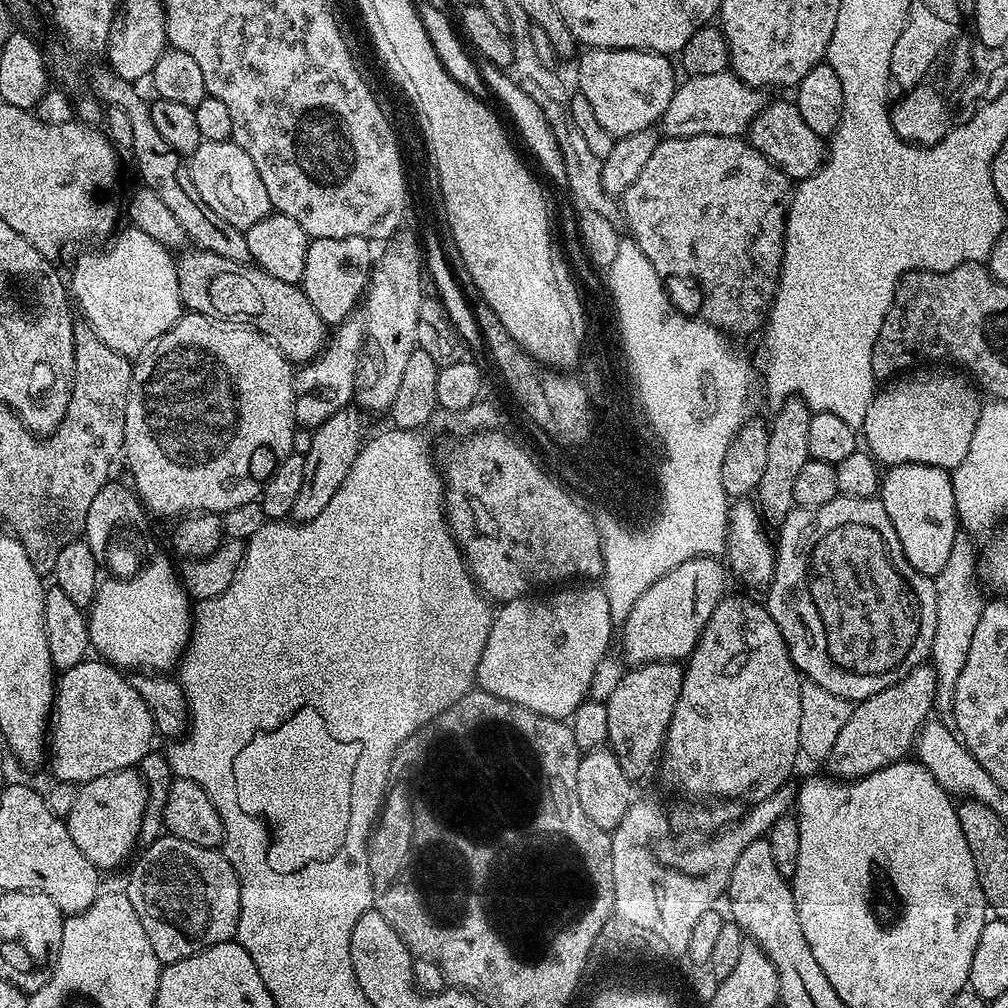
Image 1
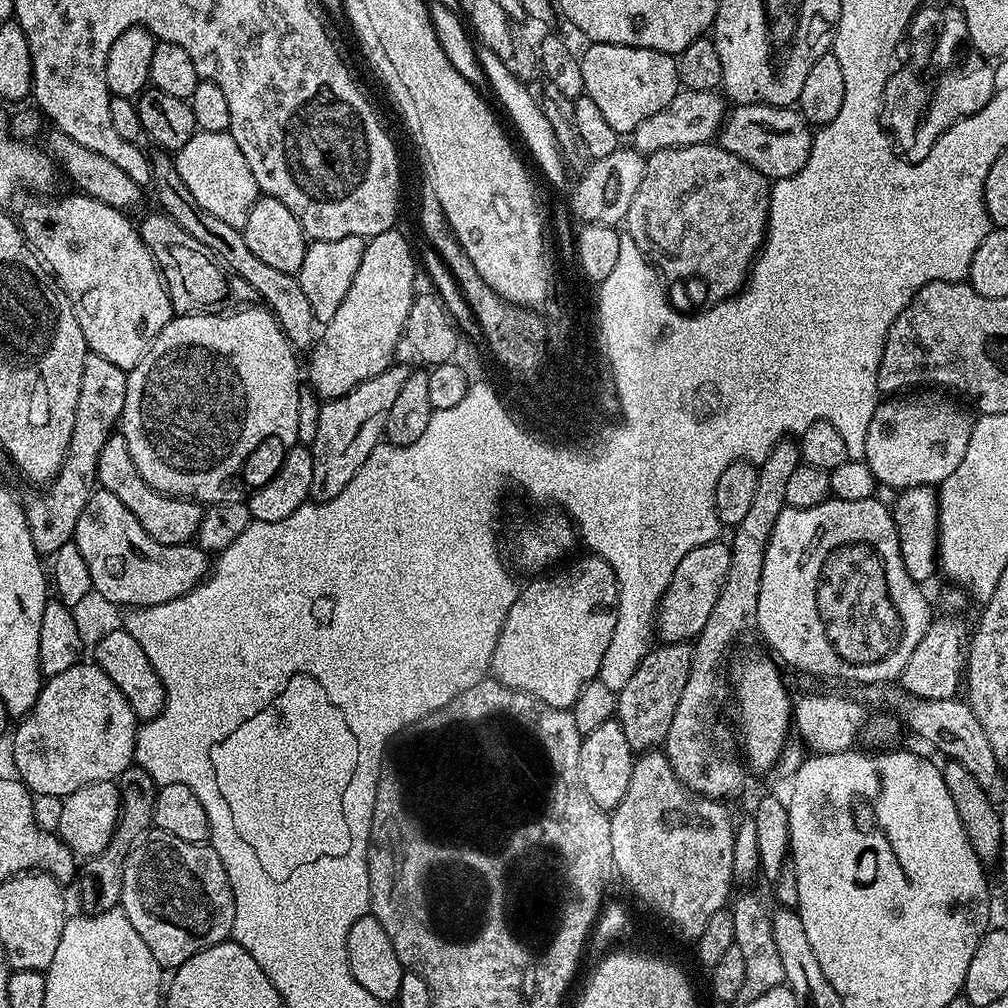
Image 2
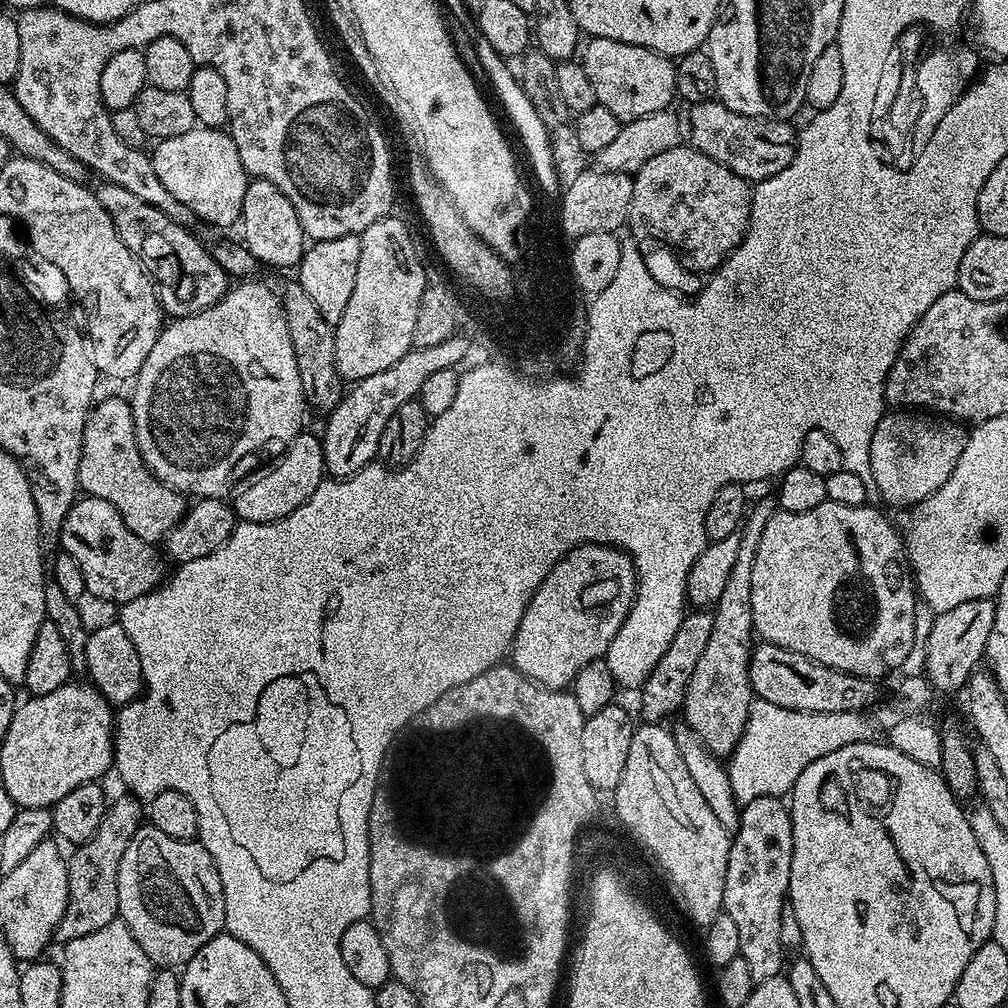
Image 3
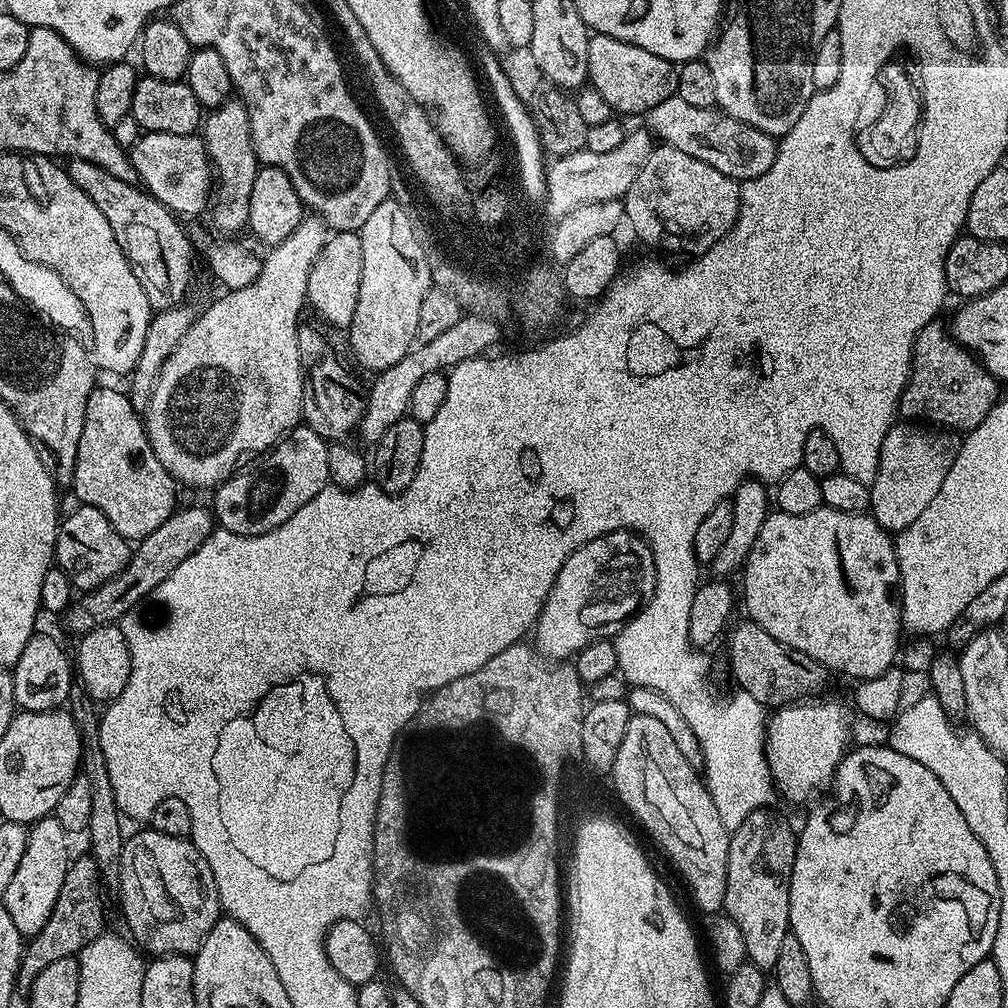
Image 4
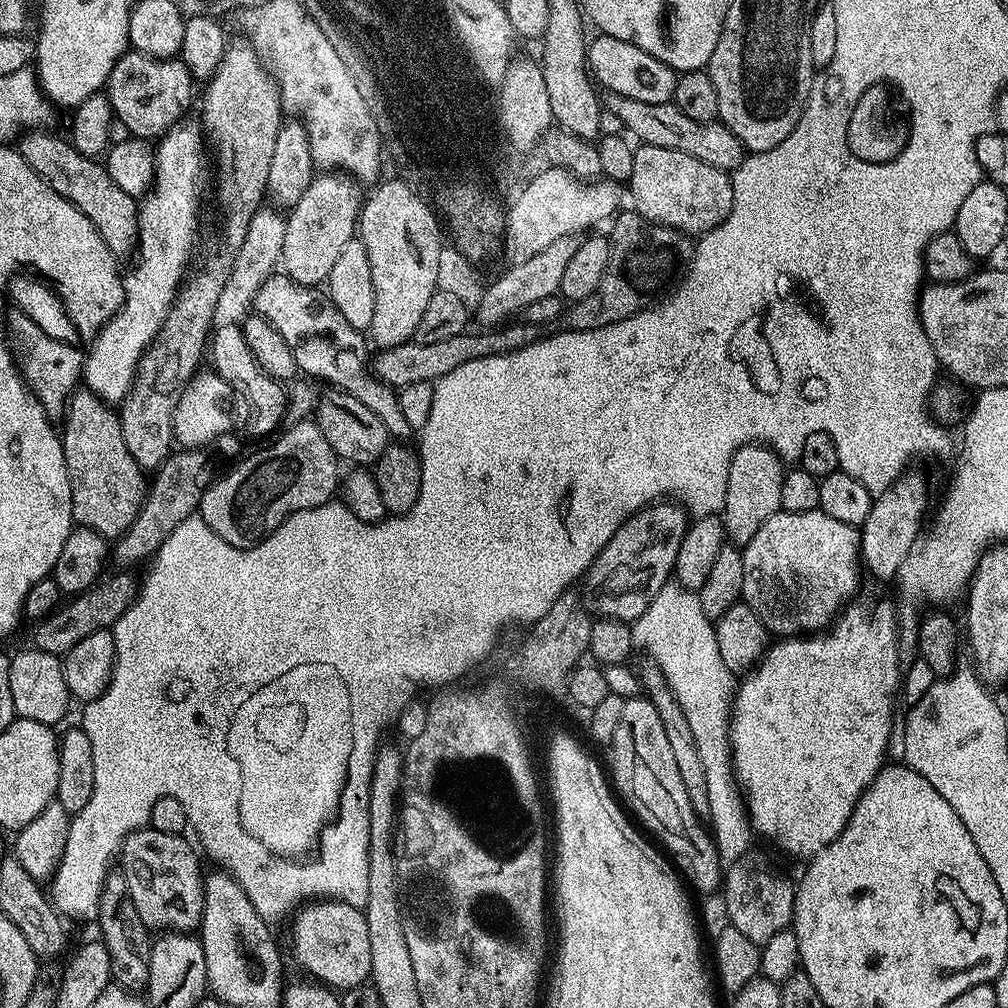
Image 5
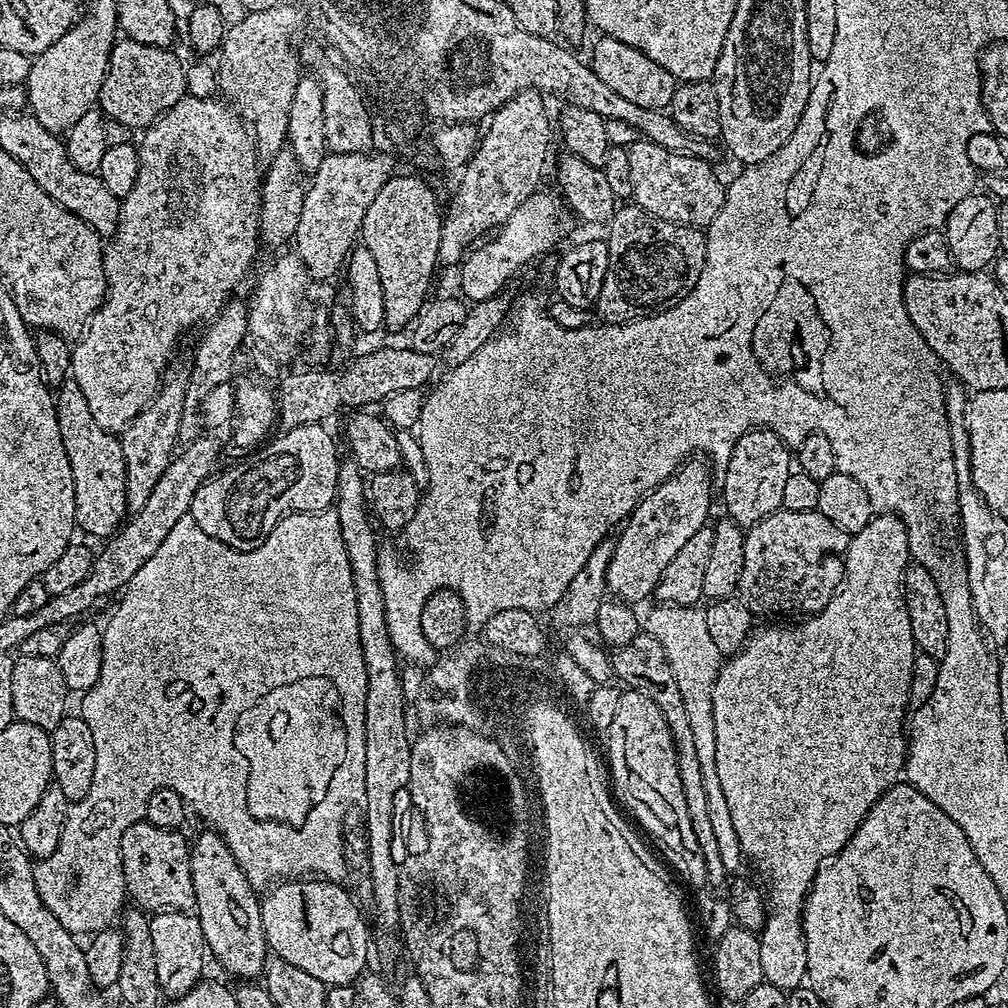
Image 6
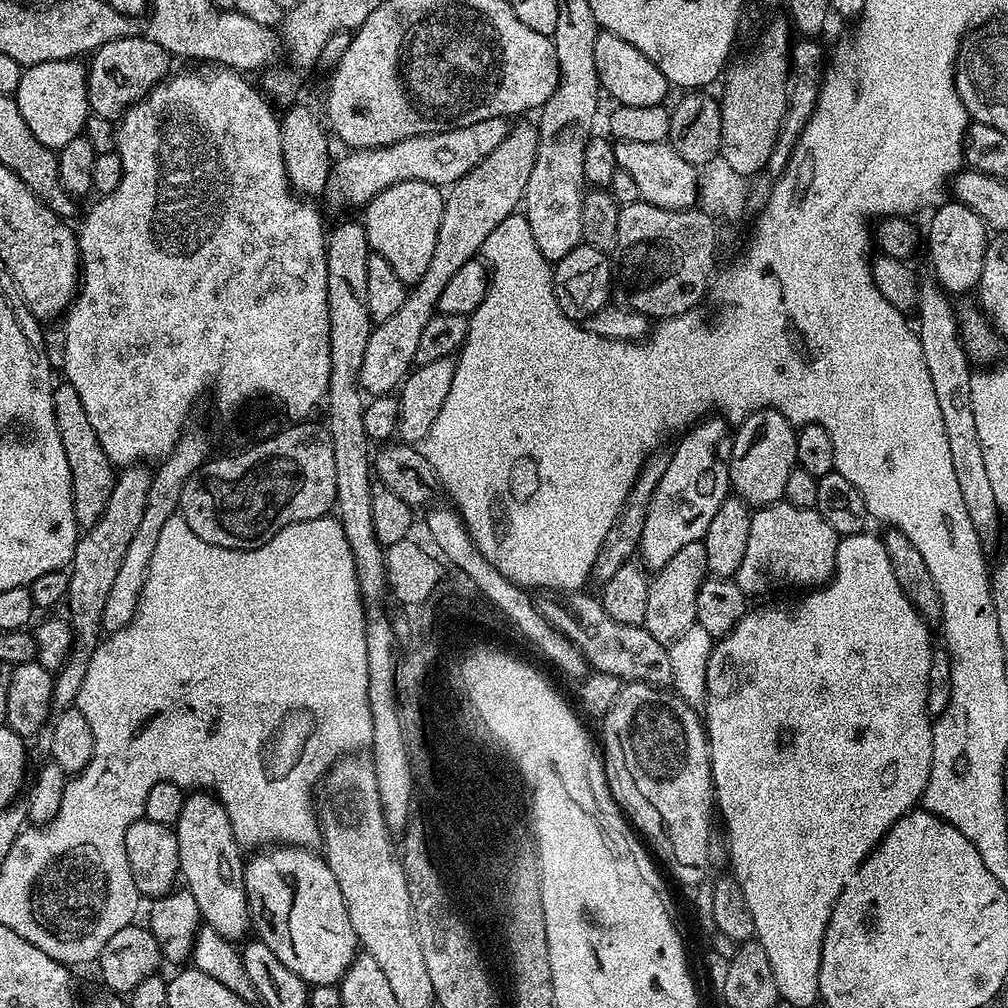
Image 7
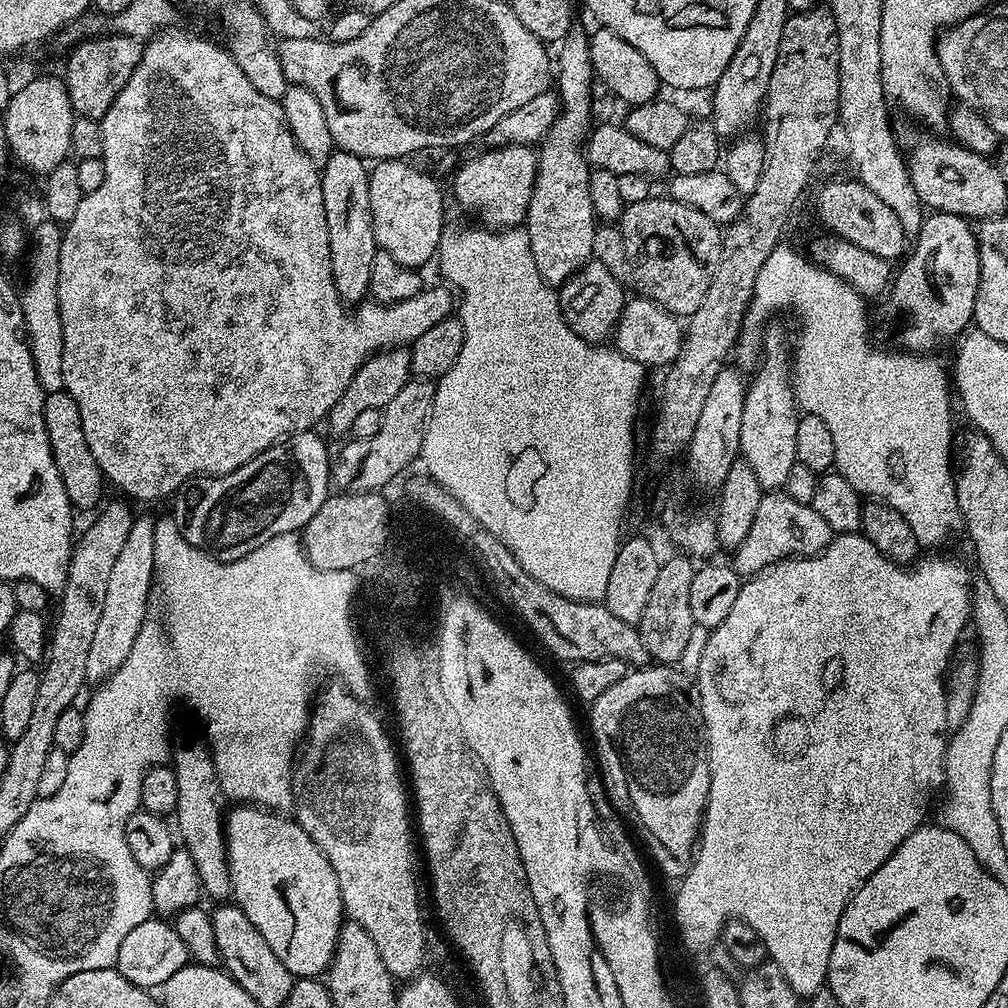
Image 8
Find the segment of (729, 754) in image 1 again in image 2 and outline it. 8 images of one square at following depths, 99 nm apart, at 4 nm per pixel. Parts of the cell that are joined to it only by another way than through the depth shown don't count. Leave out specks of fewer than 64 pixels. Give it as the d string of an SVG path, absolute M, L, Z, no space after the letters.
M767 651L764 652L744 652L730 664L730 680L735 695L736 692L740 695L740 732L744 735L742 752L744 756L748 755L747 767L756 772L768 772L779 765L780 756L789 743L788 728L790 732L793 727L794 700L788 697L788 688L780 677L781 665Z

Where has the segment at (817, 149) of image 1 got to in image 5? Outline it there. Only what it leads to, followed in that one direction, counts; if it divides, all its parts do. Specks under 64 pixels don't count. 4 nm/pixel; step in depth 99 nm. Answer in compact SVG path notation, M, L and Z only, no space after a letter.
M609 95L607 99L606 108L621 119L623 127L640 144L682 150L710 166L725 170L734 170L745 160L746 145L724 124L690 118L690 114L686 114L674 102L667 104L634 102L634 98L614 95Z

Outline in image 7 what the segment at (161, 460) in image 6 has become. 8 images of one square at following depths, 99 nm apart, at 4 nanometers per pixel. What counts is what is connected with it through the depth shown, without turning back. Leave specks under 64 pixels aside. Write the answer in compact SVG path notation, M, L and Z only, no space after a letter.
M144 466L121 467L102 518L76 541L76 549L68 572L66 597L66 609L68 608L66 616L72 625L72 654L59 672L55 673L52 682L53 709L63 710L73 707L78 698L78 690L82 690L82 678L86 678L86 666L102 639L103 607L110 593L110 586L118 575L127 546L137 533L142 514L146 511L152 477L153 473L149 469L144 469Z

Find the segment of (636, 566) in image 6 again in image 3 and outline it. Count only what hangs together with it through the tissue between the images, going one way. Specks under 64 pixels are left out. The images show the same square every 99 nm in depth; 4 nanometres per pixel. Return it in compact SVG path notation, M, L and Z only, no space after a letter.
M579 544L576 548L571 548L558 563L552 567L550 574L546 574L546 578L538 586L536 593L530 598L530 602L526 606L526 610L522 614L522 622L518 622L518 630L512 639L510 649L511 667L517 668L528 680L534 681L535 684L541 684L544 688L553 690L564 690L571 685L574 677L578 674L578 670L582 670L582 666L586 666L590 662L599 660L609 655L614 638L625 627L624 624L629 623L630 613L633 611L636 603L636 565L631 556L627 552L623 552L621 548L614 548L611 544Z

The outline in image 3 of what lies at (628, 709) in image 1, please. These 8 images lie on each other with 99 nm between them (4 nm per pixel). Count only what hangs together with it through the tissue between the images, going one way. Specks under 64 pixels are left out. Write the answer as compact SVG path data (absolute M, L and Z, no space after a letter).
M692 610L685 615L680 624L678 634L674 634L674 642L658 658L658 666L644 679L639 689L640 712L648 722L660 722L672 711L679 709L684 702L684 691L688 685L688 674L698 666L698 658L702 658L702 650L706 650L706 642L710 639L710 630L714 630L714 618L708 610Z

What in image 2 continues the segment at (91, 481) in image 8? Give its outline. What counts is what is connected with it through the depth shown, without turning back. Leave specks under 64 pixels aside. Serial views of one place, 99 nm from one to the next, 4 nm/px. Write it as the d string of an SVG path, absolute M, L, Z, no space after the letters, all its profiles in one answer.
M119 434L109 435L102 446L102 454L98 458L96 479L99 487L110 490L119 500L142 522L142 530L163 544L191 544L198 534L198 526L202 526L205 505L192 498L167 496L151 488L138 474L138 466L134 466L134 458L130 458L130 446L126 446L126 438Z

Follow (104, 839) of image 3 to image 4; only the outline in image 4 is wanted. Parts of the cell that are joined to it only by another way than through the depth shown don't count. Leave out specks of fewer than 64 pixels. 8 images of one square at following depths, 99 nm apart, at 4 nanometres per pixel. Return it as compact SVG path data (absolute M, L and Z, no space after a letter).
M85 854L78 859L76 857L69 863L66 878L63 879L62 890L59 891L58 902L55 903L54 910L51 911L50 918L45 926L34 937L31 937L25 945L24 955L20 959L20 973L17 976L17 987L21 991L28 991L32 987L33 980L56 959L76 956L81 949L100 936L105 929L104 925L104 900L102 898L104 886L100 877L96 859Z

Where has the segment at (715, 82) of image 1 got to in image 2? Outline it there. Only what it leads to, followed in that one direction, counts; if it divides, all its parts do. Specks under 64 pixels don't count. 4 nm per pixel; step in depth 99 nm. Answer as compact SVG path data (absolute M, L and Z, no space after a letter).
M684 88L658 110L658 114L650 114L646 122L642 122L630 133L631 147L636 151L651 154L658 150L671 148L685 148L695 144L707 144L715 141L720 135L720 128L724 124L726 115L726 100L719 91L707 92L706 90L690 90Z

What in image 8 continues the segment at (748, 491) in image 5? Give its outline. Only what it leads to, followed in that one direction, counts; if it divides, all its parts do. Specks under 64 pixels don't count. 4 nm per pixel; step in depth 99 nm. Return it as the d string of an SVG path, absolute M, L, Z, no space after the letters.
M768 332L764 336L764 357L761 368L747 381L742 406L742 434L740 456L754 472L761 489L783 489L790 466L794 466L794 433L798 430L798 405L792 395L790 379L790 340L780 332Z

